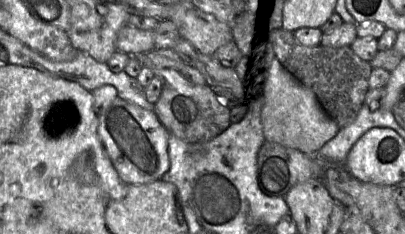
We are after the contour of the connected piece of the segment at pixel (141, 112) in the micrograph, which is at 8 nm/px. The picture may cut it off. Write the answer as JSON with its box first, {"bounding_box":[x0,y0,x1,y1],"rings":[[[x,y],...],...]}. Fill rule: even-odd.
{"bounding_box":[98,99,169,184],"rings":[[[116,99],[98,114],[98,135],[120,179],[127,184],[147,184],[162,179],[169,170],[168,131],[152,110]]]}

